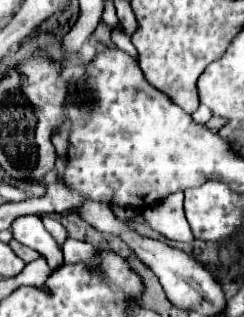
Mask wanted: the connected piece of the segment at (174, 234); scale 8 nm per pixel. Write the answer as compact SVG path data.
M175 192L149 208L143 208L143 218L153 230L161 228L161 234L175 242L193 242L195 236L183 214L183 192Z

